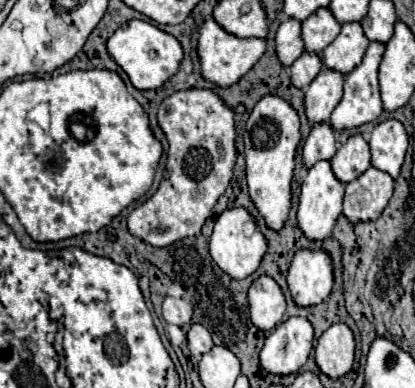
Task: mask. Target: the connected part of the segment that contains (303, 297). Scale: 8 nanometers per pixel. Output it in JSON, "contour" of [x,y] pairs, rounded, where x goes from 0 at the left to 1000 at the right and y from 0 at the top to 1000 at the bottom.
{"contour":[[[723,644],[694,696],[694,742],[713,789],[761,789],[790,768],[805,732],[800,670],[781,649]]]}

